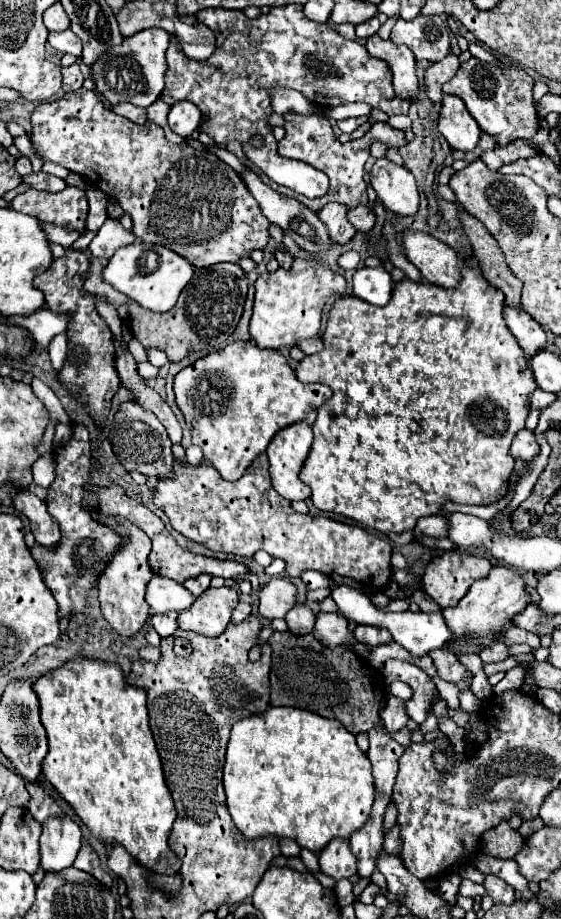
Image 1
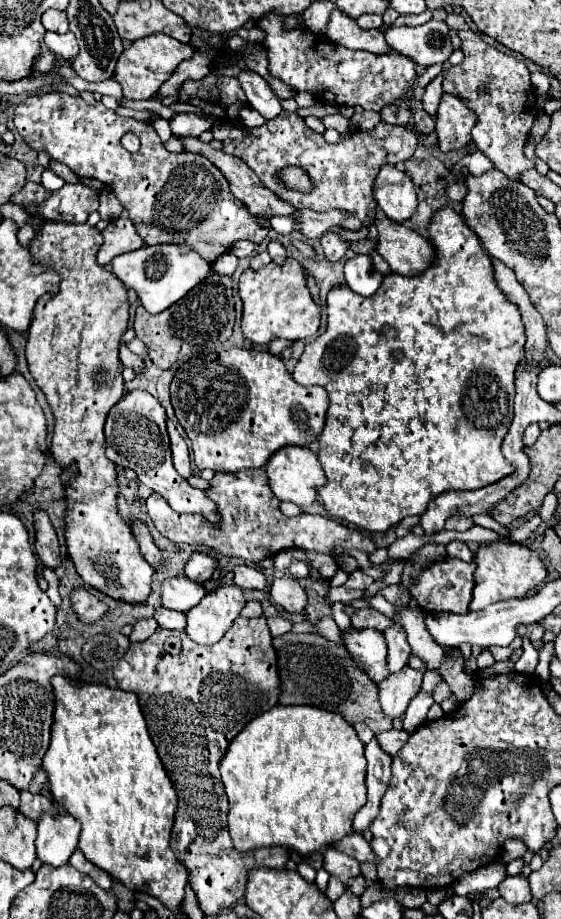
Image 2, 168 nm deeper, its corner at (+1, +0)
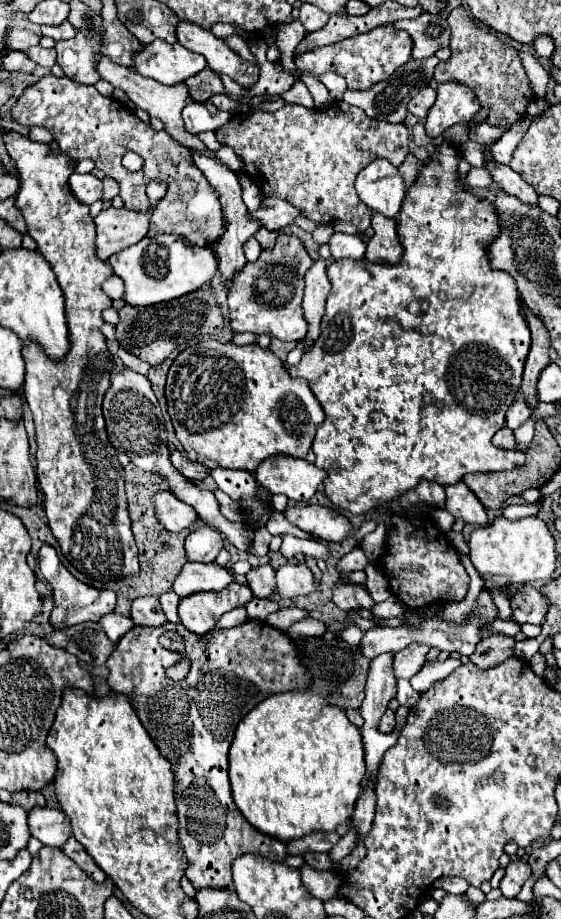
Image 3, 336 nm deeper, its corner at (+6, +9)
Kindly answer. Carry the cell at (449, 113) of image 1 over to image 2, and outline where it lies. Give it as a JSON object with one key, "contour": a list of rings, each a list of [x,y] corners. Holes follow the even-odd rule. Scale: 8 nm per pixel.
{"contour":[[[443,93],[435,119],[435,133],[439,137],[439,149],[443,153],[461,149],[471,143],[471,129],[477,123],[477,115],[455,95]]]}

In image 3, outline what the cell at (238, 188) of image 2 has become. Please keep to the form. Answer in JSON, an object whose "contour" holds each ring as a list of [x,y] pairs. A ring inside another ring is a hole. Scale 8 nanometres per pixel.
{"contour":[[[102,56],[102,60],[100,60],[100,64],[98,64],[98,72],[100,72],[100,78],[104,78],[104,80],[108,80],[112,86],[116,86],[116,88],[122,88],[126,94],[128,94],[128,98],[138,106],[138,108],[142,108],[142,110],[146,110],[152,118],[158,118],[158,120],[162,120],[164,122],[164,130],[174,138],[174,140],[178,140],[180,144],[184,144],[186,148],[190,148],[190,150],[194,150],[194,152],[200,152],[202,156],[208,156],[208,158],[212,158],[212,160],[218,160],[218,156],[216,156],[216,152],[212,152],[212,150],[208,150],[204,144],[202,144],[202,140],[198,138],[198,136],[192,136],[186,128],[184,128],[184,120],[182,120],[182,108],[184,108],[184,104],[190,100],[190,94],[188,94],[188,86],[184,84],[184,82],[180,82],[180,84],[174,84],[174,86],[168,86],[168,84],[160,84],[160,82],[156,82],[156,80],[152,80],[152,78],[142,78],[140,74],[136,74],[132,68],[126,68],[126,66],[118,66],[118,64],[114,64],[114,62],[110,62],[106,56]]]}

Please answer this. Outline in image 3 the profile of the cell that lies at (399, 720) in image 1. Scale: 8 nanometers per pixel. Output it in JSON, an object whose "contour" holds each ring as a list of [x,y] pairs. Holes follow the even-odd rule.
{"contour":[[[414,642],[408,648],[396,652],[394,654],[394,676],[396,676],[396,680],[400,680],[400,678],[410,680],[414,674],[418,674],[426,662],[428,650],[430,650],[428,646]]]}

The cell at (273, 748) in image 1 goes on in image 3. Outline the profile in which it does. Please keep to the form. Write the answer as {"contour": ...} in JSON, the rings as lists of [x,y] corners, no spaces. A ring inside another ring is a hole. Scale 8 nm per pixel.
{"contour":[[[282,692],[276,696],[268,696],[266,700],[262,700],[252,712],[248,712],[248,716],[238,724],[232,746],[230,746],[230,754],[228,754],[228,762],[230,762],[230,784],[232,784],[232,798],[238,806],[238,810],[242,812],[242,816],[262,834],[268,834],[276,840],[282,842],[290,842],[296,840],[300,836],[306,836],[308,832],[332,832],[336,830],[338,824],[346,822],[352,816],[354,804],[360,796],[360,776],[364,776],[364,746],[360,744],[360,730],[346,718],[346,712],[342,708],[336,708],[332,704],[328,704],[324,698],[310,694],[310,692]]]}

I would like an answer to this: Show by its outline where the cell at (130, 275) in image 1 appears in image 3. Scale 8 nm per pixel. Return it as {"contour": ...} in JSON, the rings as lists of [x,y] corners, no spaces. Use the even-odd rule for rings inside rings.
{"contour":[[[168,234],[142,238],[138,244],[118,254],[112,254],[108,262],[114,268],[114,274],[124,280],[126,284],[124,300],[132,306],[152,306],[152,304],[166,302],[166,300],[184,296],[188,292],[194,292],[196,288],[208,284],[218,268],[218,262],[210,248],[188,246],[182,238],[168,236]]]}

